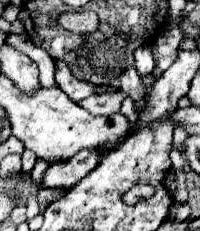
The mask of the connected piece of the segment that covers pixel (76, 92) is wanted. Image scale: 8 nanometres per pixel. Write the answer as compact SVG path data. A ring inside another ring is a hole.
M55 60L55 82L73 102L79 102L91 94L97 94L97 86L77 80L69 72L69 66L63 60Z

